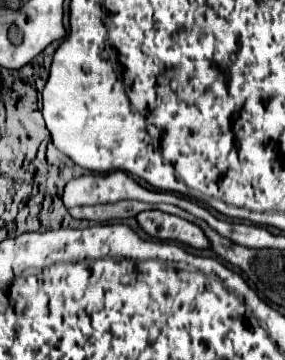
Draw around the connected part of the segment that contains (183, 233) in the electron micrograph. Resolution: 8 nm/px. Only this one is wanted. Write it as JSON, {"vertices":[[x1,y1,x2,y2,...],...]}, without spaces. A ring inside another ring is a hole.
{"vertices":[[143,211,135,219,137,219,139,227,155,239,179,241,179,243,191,245,195,249,207,249,209,247,209,241,203,235,203,231,197,225,193,225,181,217,161,213,161,211]]}

